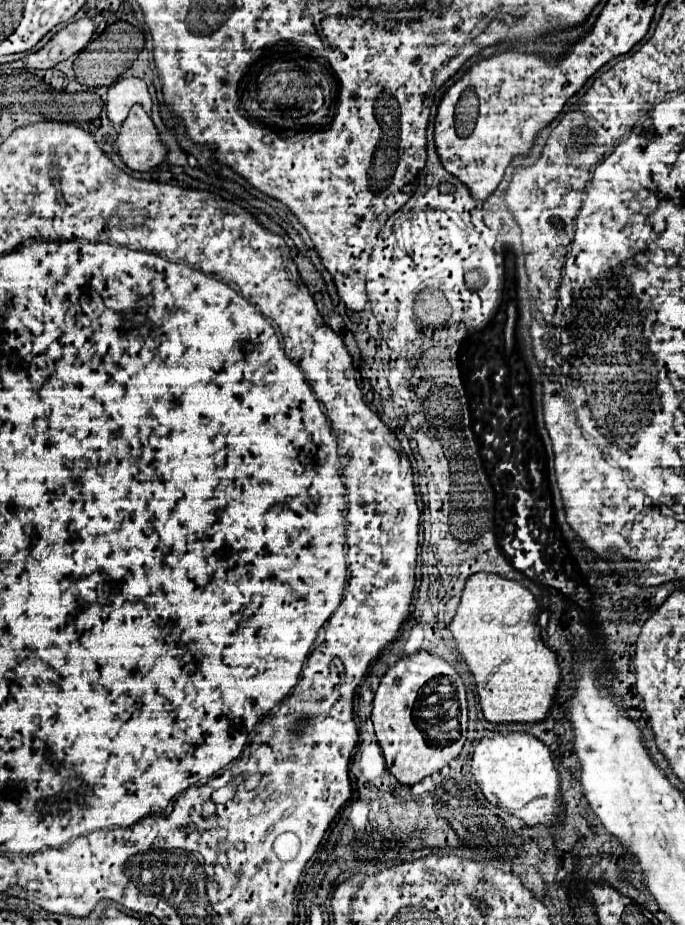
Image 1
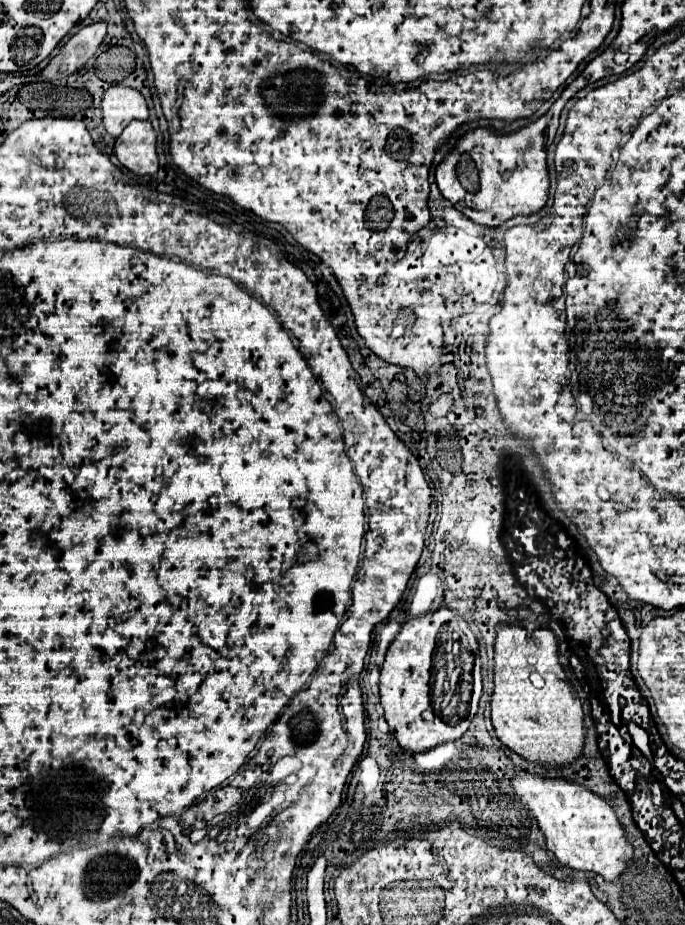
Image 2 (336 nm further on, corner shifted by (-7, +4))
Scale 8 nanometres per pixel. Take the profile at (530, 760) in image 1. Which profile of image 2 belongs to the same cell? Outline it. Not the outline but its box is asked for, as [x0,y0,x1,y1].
[509,770,633,882]

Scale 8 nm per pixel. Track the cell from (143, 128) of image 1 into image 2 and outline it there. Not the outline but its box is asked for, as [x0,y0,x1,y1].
[115,120,159,176]

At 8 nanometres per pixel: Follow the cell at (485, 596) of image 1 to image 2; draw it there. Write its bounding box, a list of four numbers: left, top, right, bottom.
[491,624,585,764]

